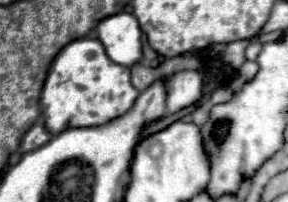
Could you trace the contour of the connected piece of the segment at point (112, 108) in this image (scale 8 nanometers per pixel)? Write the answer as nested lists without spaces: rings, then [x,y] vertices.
[[[83,37],[65,45],[49,69],[41,91],[45,127],[51,135],[59,135],[71,127],[105,125],[127,113],[137,97],[139,91],[131,85],[129,67],[111,61],[99,39]]]

